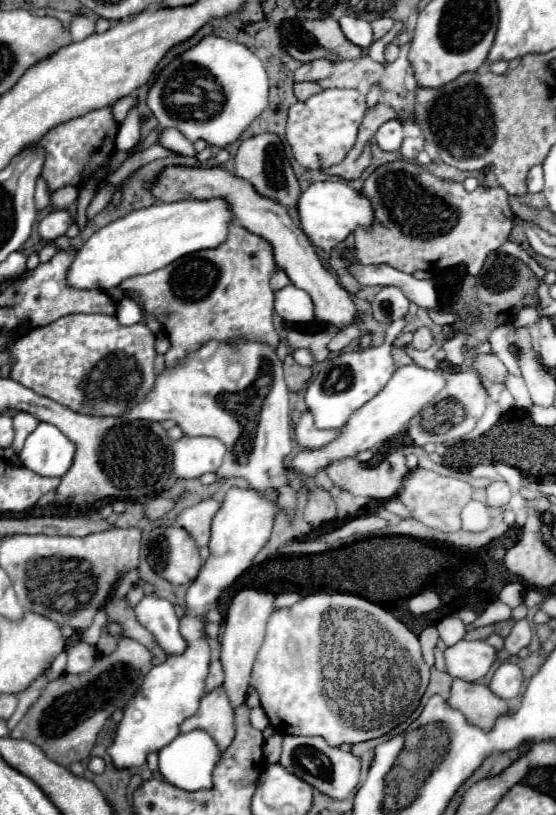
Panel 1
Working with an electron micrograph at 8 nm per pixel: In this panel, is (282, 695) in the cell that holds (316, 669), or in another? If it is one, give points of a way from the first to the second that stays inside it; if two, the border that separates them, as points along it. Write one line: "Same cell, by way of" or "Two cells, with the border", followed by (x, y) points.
Same cell, by way of (304, 692)

